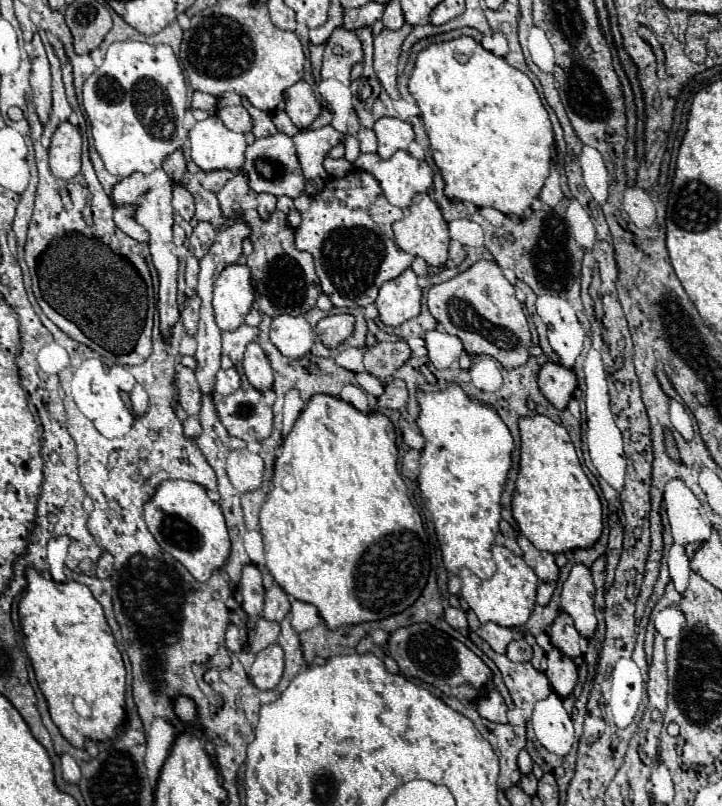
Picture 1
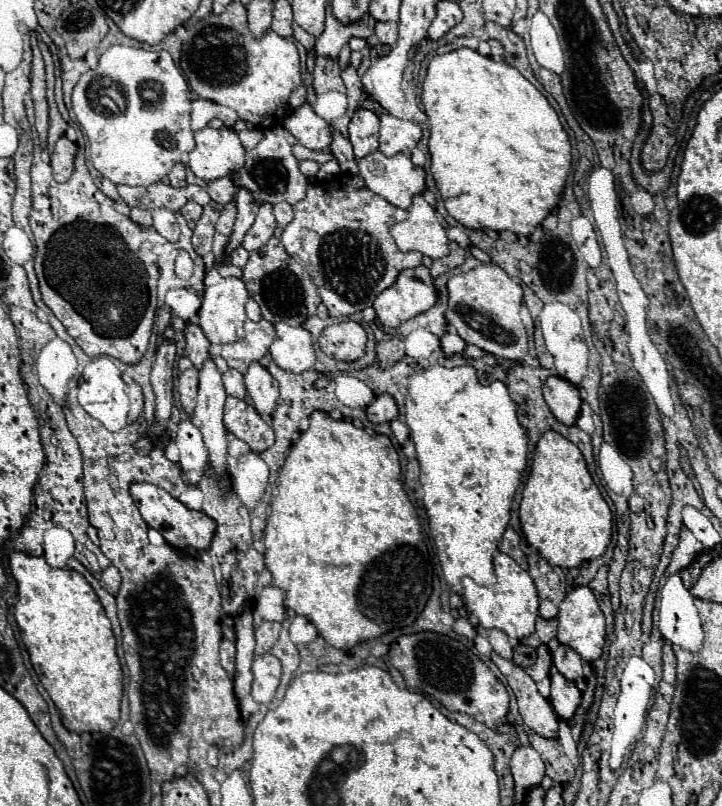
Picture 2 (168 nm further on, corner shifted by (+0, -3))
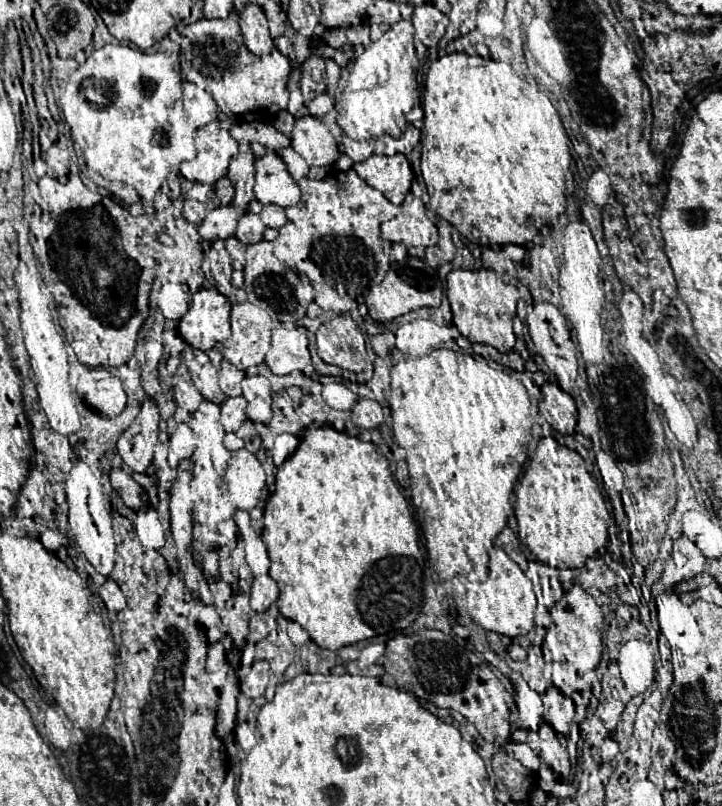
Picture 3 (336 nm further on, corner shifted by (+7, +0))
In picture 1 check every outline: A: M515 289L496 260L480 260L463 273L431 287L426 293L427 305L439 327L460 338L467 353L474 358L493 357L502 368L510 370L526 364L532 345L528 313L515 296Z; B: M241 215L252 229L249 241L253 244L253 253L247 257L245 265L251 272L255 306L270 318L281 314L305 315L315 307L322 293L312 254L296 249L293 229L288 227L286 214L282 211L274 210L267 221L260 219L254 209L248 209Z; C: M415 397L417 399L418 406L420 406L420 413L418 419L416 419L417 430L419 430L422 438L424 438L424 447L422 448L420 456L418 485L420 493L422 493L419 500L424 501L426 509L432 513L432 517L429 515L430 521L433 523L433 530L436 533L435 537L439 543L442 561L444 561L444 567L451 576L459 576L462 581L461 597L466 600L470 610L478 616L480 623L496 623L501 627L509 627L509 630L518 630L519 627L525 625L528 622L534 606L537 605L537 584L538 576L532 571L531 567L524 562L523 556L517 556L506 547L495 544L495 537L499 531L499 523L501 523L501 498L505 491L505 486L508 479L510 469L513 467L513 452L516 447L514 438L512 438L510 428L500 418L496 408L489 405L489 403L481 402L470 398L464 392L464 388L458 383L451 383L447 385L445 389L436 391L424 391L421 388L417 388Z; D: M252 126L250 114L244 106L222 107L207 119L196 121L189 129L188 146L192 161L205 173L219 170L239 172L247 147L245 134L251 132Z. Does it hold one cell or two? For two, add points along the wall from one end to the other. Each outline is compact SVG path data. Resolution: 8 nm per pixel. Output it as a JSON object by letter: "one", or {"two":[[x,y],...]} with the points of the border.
{"A":"one","B":"one","C":{"two":[[495,544],[491,553],[496,569],[490,577],[481,578],[465,567],[459,575]]},"D":{"two":[[215,113],[227,128],[244,134]]}}

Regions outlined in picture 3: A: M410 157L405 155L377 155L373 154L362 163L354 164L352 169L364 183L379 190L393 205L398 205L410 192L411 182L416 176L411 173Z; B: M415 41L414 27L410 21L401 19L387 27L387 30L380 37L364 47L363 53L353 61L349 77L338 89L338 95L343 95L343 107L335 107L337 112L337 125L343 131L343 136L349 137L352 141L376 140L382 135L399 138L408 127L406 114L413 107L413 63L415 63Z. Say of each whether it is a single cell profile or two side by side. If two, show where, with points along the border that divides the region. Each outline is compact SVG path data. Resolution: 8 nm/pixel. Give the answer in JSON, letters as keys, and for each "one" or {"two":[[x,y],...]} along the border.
{"A":"one","B":"one"}

